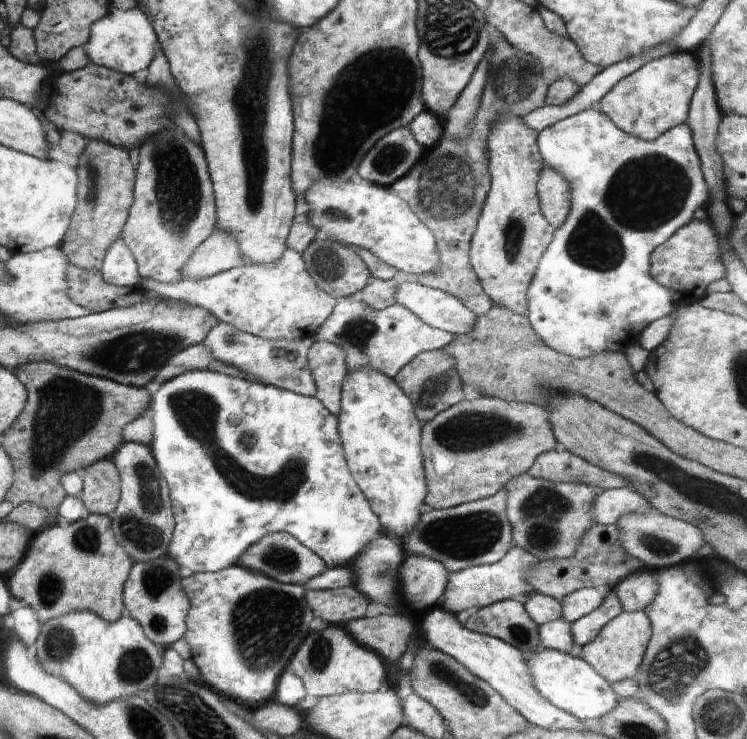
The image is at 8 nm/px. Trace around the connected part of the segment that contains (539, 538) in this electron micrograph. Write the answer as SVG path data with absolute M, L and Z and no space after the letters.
M524 473L510 481L505 488L506 514L512 526L512 542L534 554L539 562L574 556L580 538L586 534L586 530L596 526L590 514L590 506L598 496L594 486L584 482L550 482Z

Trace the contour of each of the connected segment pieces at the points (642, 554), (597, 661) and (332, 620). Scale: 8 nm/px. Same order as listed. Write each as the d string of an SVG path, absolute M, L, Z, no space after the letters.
M656 509L642 514L640 512L622 514L616 525L620 528L620 542L624 550L653 571L676 566L688 561L688 558L696 558L698 556L696 550L704 544L704 536L697 526L662 514Z
M622 611L616 618L612 618L600 634L590 644L575 648L573 655L587 662L602 678L611 685L621 680L634 679L642 666L642 659L648 642L652 638L651 622L646 612Z
M356 587L312 590L304 594L313 616L320 616L330 625L344 626L366 616L369 600Z

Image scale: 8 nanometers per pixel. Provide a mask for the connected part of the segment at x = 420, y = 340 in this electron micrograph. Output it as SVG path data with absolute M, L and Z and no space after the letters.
M350 297L338 299L332 314L314 331L314 341L326 340L336 344L344 356L349 372L370 368L394 378L399 370L422 352L441 349L450 344L454 333L437 329L422 322L404 306L393 303L384 310L376 310L361 300Z

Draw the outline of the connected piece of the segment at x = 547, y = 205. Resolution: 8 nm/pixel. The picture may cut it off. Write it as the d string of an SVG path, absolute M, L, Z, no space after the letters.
M542 164L538 178L538 200L544 218L555 228L560 228L572 208L568 180L550 166Z

